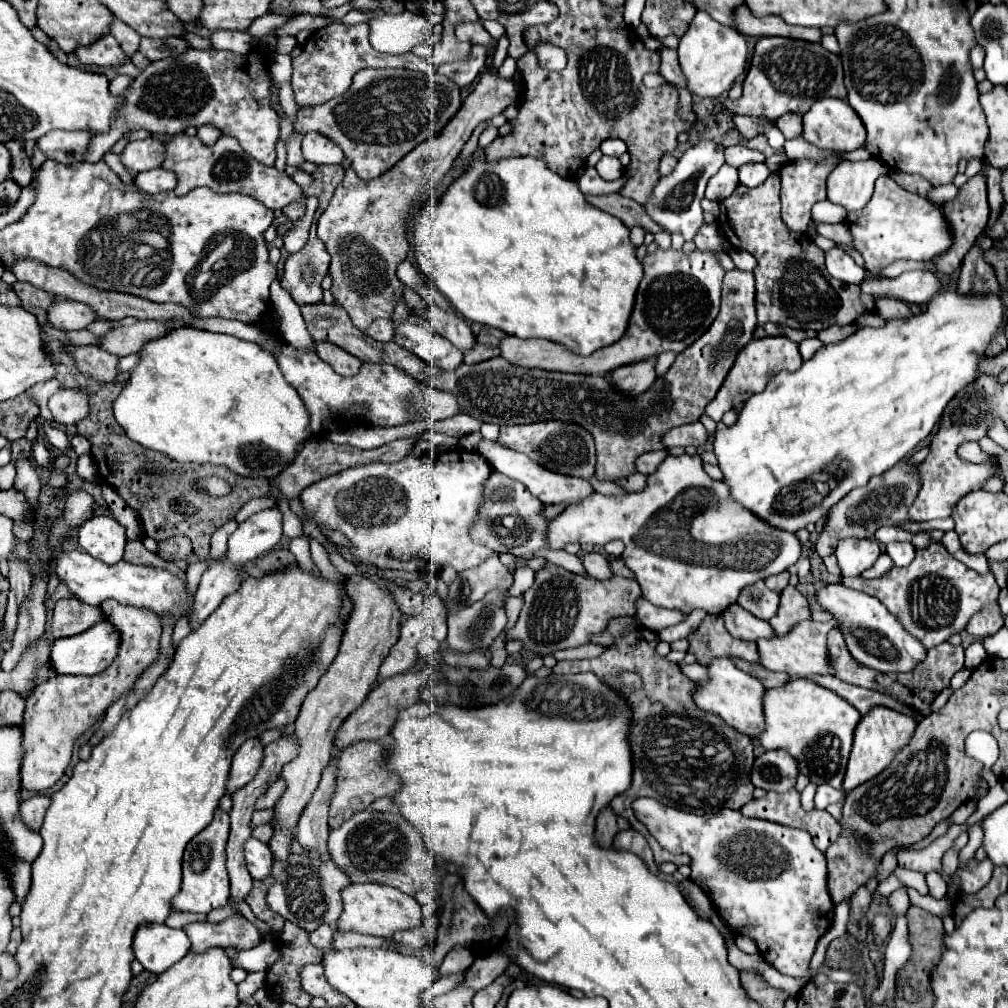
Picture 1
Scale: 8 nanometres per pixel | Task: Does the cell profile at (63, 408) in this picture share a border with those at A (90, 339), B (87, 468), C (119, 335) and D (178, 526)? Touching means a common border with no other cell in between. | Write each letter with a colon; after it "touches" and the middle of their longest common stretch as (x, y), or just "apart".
A: apart
B: apart
C: apart
D: touches (89, 401)

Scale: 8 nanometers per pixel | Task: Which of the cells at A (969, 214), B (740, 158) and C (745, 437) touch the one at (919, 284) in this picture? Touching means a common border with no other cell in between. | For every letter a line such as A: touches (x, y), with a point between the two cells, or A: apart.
A: touches (936, 273)
B: apart
C: touches (932, 298)

